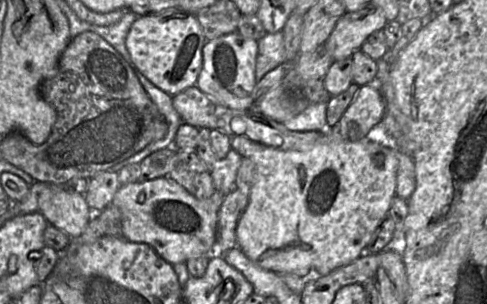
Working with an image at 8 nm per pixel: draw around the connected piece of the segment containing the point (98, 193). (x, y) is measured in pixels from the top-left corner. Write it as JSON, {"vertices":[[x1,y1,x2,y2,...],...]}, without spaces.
{"vertices":[[105,171,90,179,84,199,93,212,101,212,109,206,119,189,118,175]]}

